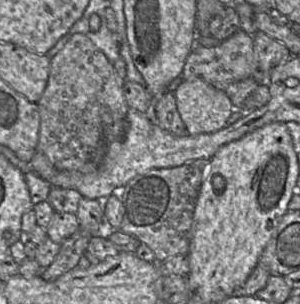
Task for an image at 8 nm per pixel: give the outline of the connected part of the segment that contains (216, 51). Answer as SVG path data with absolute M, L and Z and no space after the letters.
M239 29L217 46L194 47L183 68L184 79L201 79L213 87L225 91L234 82L254 78L255 55L253 37Z

